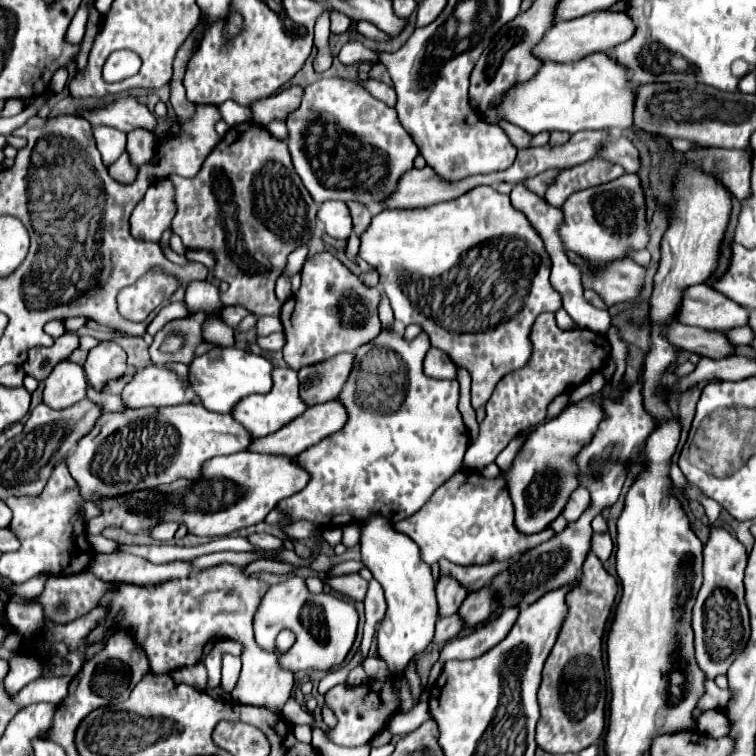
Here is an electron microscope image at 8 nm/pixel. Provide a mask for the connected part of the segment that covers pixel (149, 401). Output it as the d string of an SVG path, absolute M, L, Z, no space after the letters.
M148 365L132 377L124 387L122 399L130 409L138 407L170 407L188 403L188 391L176 371Z

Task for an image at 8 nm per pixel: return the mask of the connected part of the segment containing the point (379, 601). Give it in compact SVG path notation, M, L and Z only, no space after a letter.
M370 581L370 587L368 587L368 595L366 595L366 625L364 625L364 639L370 639L374 637L376 633L376 625L384 619L386 615L386 599L384 599L384 591L382 591L382 585L378 581Z

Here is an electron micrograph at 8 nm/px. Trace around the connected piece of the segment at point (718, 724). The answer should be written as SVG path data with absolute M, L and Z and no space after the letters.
M710 709L696 717L696 731L704 733L706 737L724 737L730 733L730 719L722 709Z

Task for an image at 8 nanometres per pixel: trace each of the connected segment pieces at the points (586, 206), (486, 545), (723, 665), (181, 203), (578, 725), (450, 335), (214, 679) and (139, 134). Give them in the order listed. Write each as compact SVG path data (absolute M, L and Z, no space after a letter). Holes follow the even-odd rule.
M622 175L610 183L574 193L562 205L564 225L560 235L568 251L580 255L590 269L604 269L612 261L630 257L632 251L646 249L650 229L646 219L646 195L638 175Z
M516 435L506 449L496 457L496 465L500 467L502 475L494 479L484 479L479 472L470 474L466 469L452 475L412 517L398 521L394 529L398 533L408 535L414 543L418 543L422 551L422 559L426 563L436 563L442 557L456 565L486 565L492 561L506 561L530 547L536 547L556 535L552 527L536 533L536 535L522 535L514 527L514 505L508 493L506 483L506 469L512 467L516 453L520 453L520 445L524 445L524 435Z
M712 527L708 543L704 545L704 583L692 609L696 663L706 679L726 673L736 659L738 649L742 649L750 637L750 613L744 601L746 563L748 553L744 545L724 527Z
M242 123L228 129L228 133L208 155L196 177L184 179L172 175L170 181L178 199L178 215L172 219L172 229L176 235L180 235L186 249L200 247L216 253L214 275L230 285L220 296L223 306L242 305L256 317L278 317L282 303L274 295L274 283L286 267L286 257L298 245L310 241L316 227L318 209L294 171L288 145L274 139L262 125Z
M590 551L582 567L580 585L568 593L568 617L542 671L542 685L538 691L540 721L536 727L536 743L546 753L578 753L596 743L604 733L608 679L602 659L602 637L614 613L616 595L616 579L606 573L602 561Z
M480 185L480 187L470 189L468 193L464 193L458 199L436 203L436 205L430 205L430 207L424 207L424 209L380 211L378 215L372 217L372 223L362 233L360 241L362 241L362 245L360 245L360 257L364 261L368 261L368 265L372 265L372 267L378 269L378 273L382 277L382 287L384 287L388 299L390 299L392 311L394 311L394 319L402 321L404 325L412 325L412 323L420 325L422 331L430 335L432 347L442 349L456 365L462 365L462 367L466 367L470 371L470 375L472 375L472 407L474 409L480 409L480 407L486 405L486 401L494 393L494 387L500 383L500 377L504 377L504 375L508 375L508 373L512 373L516 369L522 369L528 363L528 357L532 355L530 333L532 333L532 325L534 325L536 317L540 313L544 313L544 311L556 313L558 309L562 309L562 297L560 297L560 293L556 293L556 289L550 283L550 257L548 257L548 253L544 249L542 237L532 229L532 225L526 221L524 213L520 213L520 211L516 211L512 207L510 197L498 193L494 187ZM434 285L444 285L446 287L446 303L442 305L442 309L430 311L430 297L432 297L432 287Z
M218 641L210 649L210 653L204 657L204 665L208 669L208 687L214 689L220 685L220 669L222 669L222 655L224 653L240 653L242 647L236 641Z
M134 129L128 133L128 145L126 145L126 153L130 155L132 165L140 167L146 165L156 149L156 137L154 133L148 133L144 129Z

